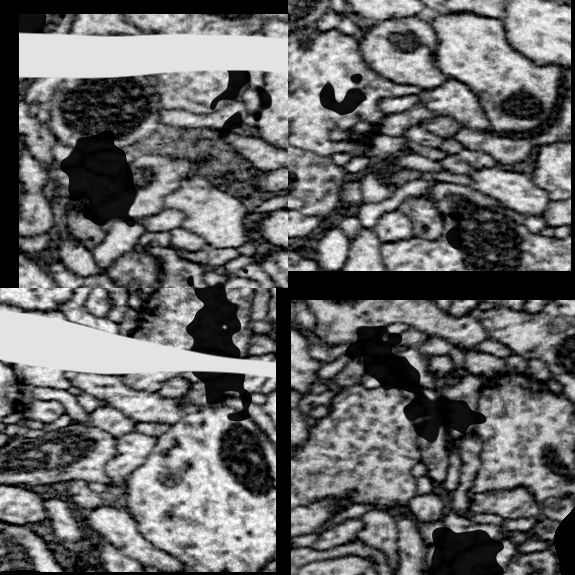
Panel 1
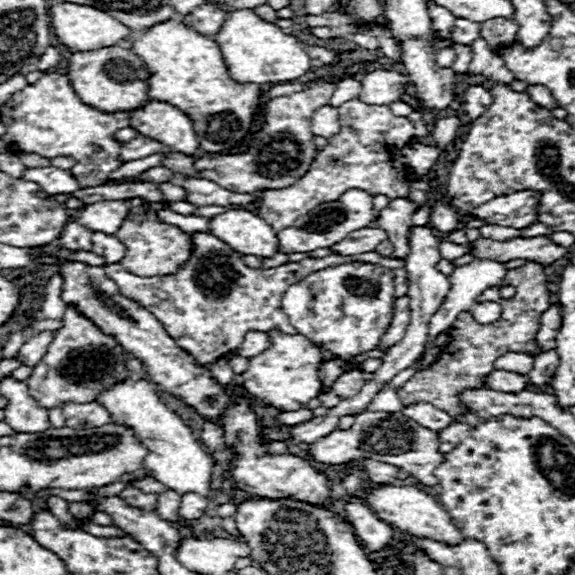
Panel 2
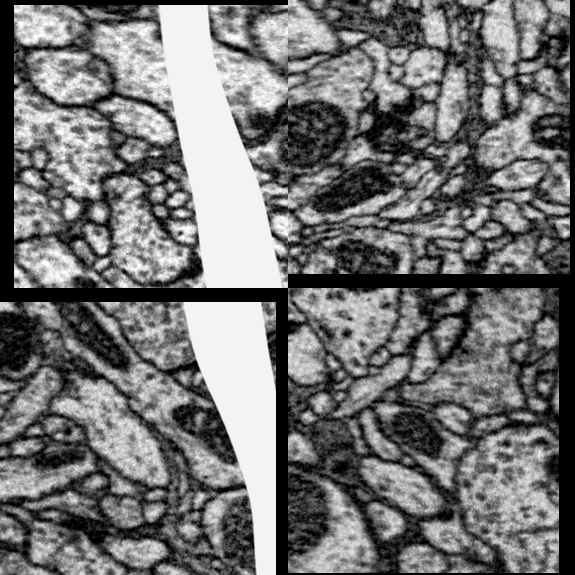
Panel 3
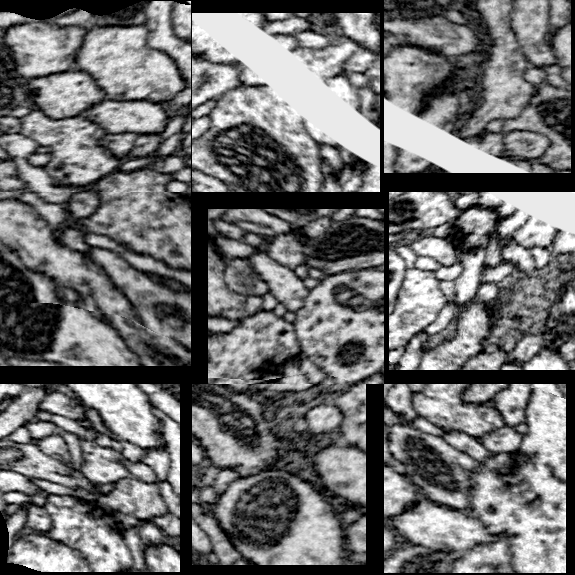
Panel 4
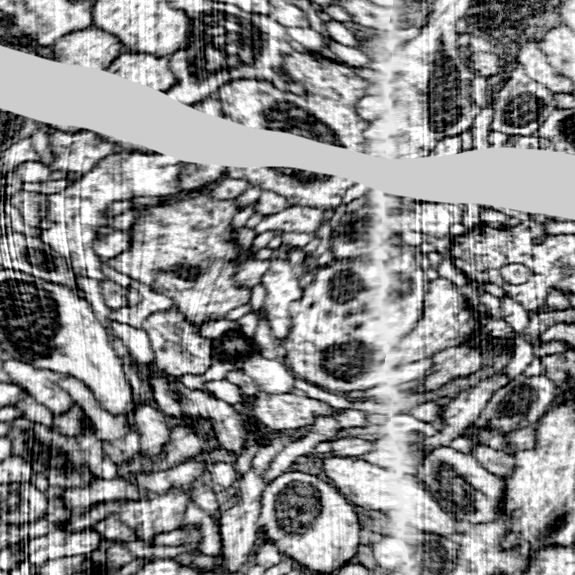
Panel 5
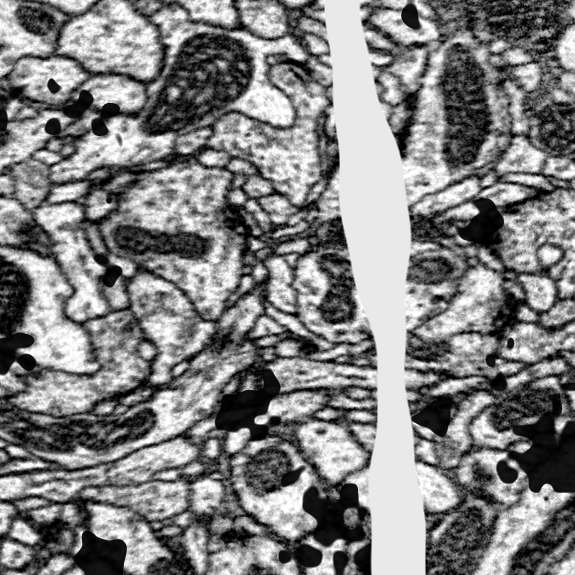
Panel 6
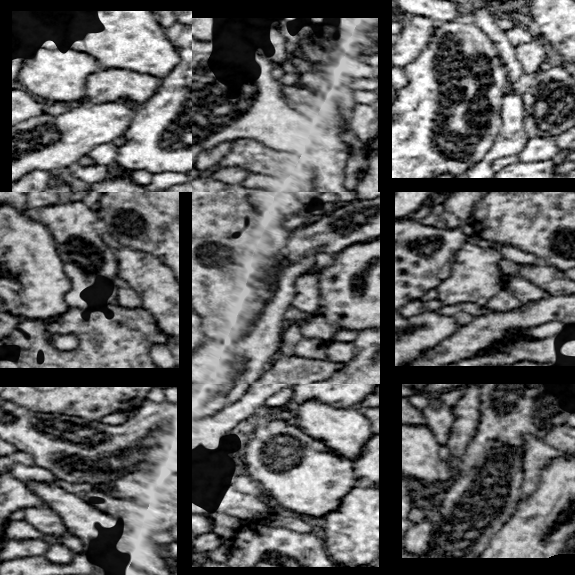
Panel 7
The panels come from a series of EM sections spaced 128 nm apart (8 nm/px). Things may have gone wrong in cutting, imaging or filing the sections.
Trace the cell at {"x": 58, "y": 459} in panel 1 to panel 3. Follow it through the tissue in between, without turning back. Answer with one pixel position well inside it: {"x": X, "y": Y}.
{"x": 419, "y": 433}

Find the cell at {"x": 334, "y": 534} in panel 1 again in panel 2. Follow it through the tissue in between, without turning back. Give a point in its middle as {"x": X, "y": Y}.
{"x": 368, "y": 240}

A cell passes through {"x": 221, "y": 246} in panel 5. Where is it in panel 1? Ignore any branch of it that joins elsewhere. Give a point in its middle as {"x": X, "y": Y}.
{"x": 428, "y": 221}

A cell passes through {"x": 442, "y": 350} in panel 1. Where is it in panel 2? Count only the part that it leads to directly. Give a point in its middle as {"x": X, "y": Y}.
{"x": 446, "y": 57}

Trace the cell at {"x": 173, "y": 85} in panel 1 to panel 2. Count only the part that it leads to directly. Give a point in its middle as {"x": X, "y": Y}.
{"x": 208, "y": 308}

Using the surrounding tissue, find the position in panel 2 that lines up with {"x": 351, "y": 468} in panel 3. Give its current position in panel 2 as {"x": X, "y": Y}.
{"x": 345, "y": 483}

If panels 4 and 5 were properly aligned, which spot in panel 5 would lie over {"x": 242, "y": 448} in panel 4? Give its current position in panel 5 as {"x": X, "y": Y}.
{"x": 258, "y": 460}

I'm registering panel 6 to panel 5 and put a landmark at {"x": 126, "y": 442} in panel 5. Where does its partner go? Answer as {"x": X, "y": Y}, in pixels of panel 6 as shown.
{"x": 107, "y": 419}

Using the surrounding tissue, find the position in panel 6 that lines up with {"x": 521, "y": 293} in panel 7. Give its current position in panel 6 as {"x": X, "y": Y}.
{"x": 530, "y": 320}

